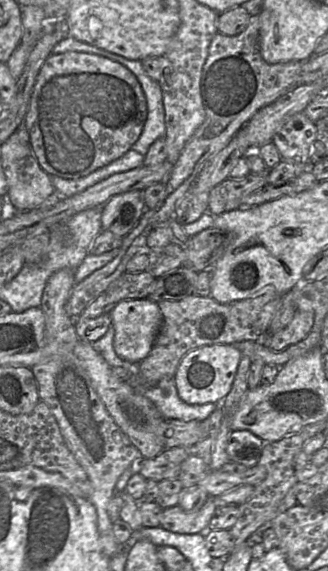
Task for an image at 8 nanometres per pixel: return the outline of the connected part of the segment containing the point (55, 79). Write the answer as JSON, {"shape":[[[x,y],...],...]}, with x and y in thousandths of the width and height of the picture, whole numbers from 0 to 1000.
{"shape":[[[210,89],[180,95],[159,93],[143,100],[125,116],[91,166],[88,186],[73,205],[70,221],[85,229],[88,252],[122,292],[149,308],[171,308],[201,315],[226,315],[277,305],[296,296],[329,289],[390,266],[427,240],[445,207],[445,172],[427,145],[396,123],[366,110],[293,95]]]}

